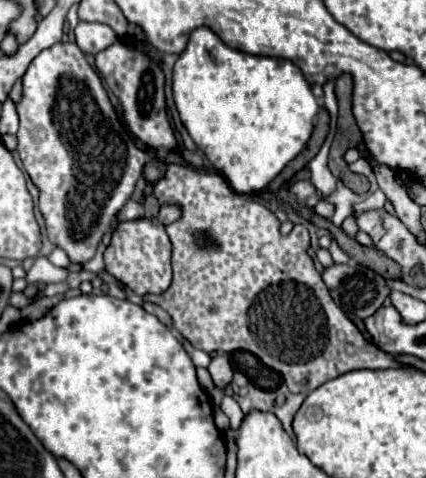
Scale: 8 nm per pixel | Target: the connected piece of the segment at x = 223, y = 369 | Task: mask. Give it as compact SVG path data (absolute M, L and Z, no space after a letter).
M216 355L210 365L208 365L208 371L212 375L212 381L218 389L226 389L232 381L232 367L230 367L230 361L228 361L228 355Z

